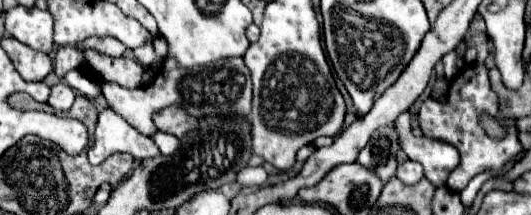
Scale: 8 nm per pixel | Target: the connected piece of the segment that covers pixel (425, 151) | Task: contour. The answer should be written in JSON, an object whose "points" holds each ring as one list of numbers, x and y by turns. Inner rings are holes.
{"points":[[401,114,395,120,395,130,399,132,399,146,403,148,403,152,411,160,423,164,425,178,429,178,435,186,443,186,445,176,459,164,457,148,441,140,413,136,409,114]]}

